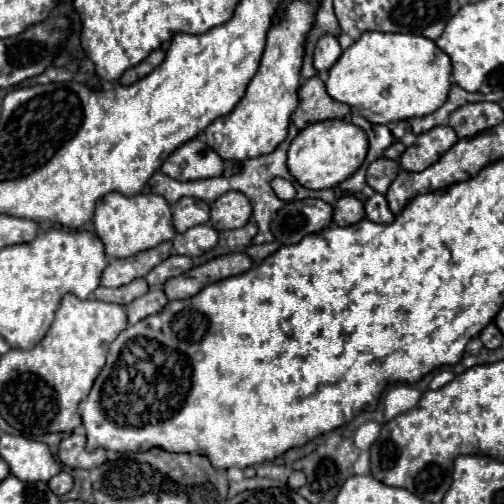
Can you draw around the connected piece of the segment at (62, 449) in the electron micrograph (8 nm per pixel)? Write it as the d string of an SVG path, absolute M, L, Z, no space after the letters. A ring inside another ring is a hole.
M72 433L68 437L64 437L60 441L58 447L58 459L66 465L66 467L74 467L74 469L96 469L100 467L100 463L104 463L106 459L106 451L104 449L96 449L96 451L86 451L86 437Z

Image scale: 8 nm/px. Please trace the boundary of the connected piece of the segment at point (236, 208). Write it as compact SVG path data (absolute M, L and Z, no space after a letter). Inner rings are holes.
M240 191L224 193L212 207L210 225L218 231L244 227L252 217L252 205Z

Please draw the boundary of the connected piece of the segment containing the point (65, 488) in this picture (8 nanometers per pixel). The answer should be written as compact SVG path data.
M60 471L58 475L54 475L54 477L48 481L48 487L50 487L58 497L64 495L64 493L68 493L68 491L72 489L72 485L74 485L72 475L66 473L66 471Z

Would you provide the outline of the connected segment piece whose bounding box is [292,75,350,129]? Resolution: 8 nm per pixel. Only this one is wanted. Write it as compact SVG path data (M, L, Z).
M316 75L300 87L300 105L292 115L292 121L298 129L304 129L310 123L326 121L326 119L344 119L350 115L350 107L334 101L324 87L324 81Z

